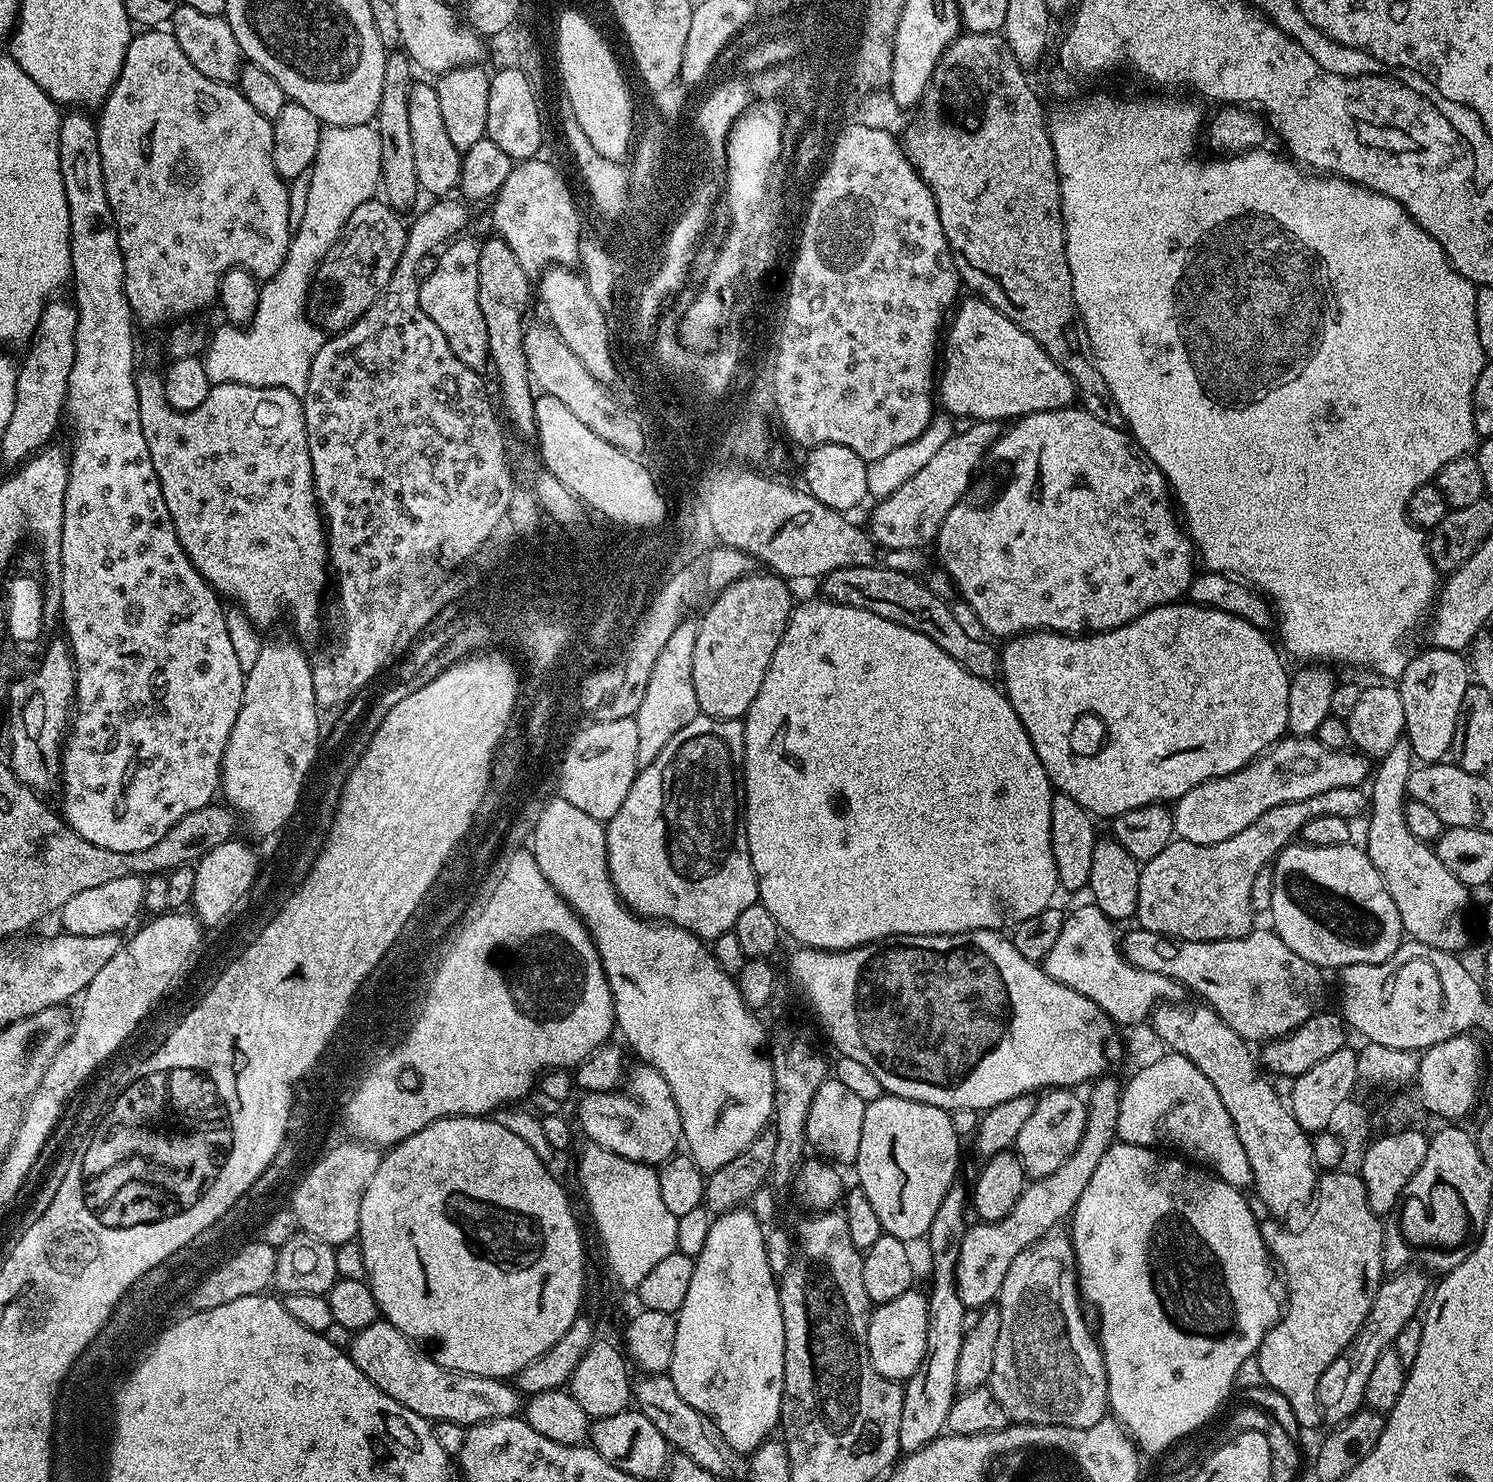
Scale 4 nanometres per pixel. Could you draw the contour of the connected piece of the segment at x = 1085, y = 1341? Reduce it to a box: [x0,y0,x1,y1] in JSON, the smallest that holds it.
[988,1235,1108,1427]

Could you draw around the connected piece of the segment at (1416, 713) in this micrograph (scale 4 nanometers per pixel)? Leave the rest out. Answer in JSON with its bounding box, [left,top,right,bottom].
[1398,646,1470,764]

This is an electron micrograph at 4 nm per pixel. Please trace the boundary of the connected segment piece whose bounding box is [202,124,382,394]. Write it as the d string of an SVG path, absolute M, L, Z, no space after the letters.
M372 124L358 126L328 126L321 131L318 154L310 169L310 195L306 198L306 211L303 222L294 233L286 262L278 274L260 284L258 310L247 326L237 326L227 322L216 333L212 332L202 359L209 381L221 384L245 384L246 386L278 386L291 392L303 393L310 378L310 364L323 346L325 333L319 324L310 319L308 294L312 290L312 275L322 258L334 246L342 234L350 214L362 206L362 202L373 199L380 188L380 159L382 146L380 135Z

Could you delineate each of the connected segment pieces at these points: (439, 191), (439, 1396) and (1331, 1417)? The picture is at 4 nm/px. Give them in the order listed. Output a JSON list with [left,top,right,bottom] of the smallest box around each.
[[410,83,462,198],[350,1318,522,1426],[1322,1267,1430,1426]]

